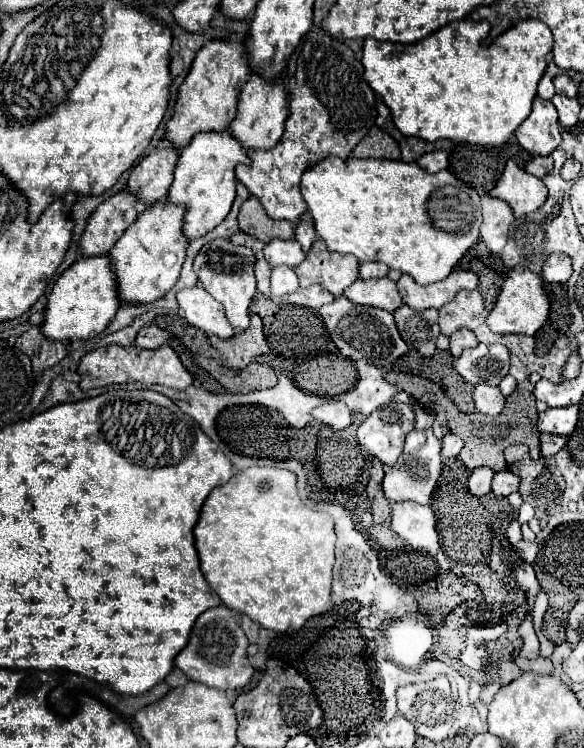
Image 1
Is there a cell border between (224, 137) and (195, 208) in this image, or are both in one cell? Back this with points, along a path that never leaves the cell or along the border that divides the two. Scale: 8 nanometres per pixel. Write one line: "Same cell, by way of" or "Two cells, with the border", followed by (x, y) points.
Same cell, by way of (216, 170), (192, 194)

